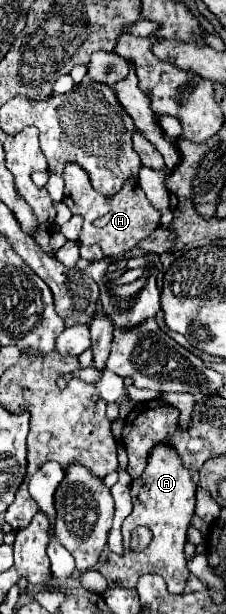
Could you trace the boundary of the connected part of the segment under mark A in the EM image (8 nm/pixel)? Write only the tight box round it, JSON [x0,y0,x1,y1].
[99,445,195,593]

